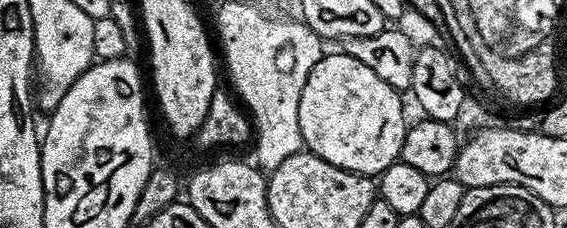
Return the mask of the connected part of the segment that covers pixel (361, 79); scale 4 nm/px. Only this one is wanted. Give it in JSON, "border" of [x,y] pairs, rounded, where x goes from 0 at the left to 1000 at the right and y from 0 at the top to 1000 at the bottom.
{"border":[[[596,232],[575,237],[549,303],[541,373],[534,373],[534,425],[527,425],[527,566],[533,632],[554,680],[570,689],[584,724],[630,768],[670,772],[691,719],[702,711],[711,654],[711,601],[718,553],[714,487],[707,474],[709,421],[683,355],[661,338],[640,268]]]}

